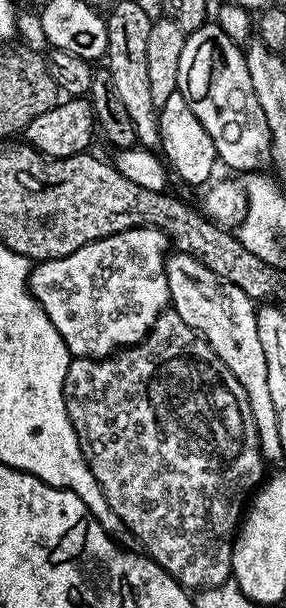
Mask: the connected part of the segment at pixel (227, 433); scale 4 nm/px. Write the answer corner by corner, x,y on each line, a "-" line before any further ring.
168,309
159,314
157,321
151,327
151,332
143,338
142,343
108,355
106,359
72,358
69,369
65,373
63,396
69,421
75,426
79,438
81,453
93,477
97,477
105,493
105,501
109,501
109,509
113,509
113,513
121,517
128,532
139,538
138,546
154,563
166,569
182,587
202,589
219,587
222,583
228,582
232,578
231,545
241,526
245,504
264,478
265,460
257,441
257,425
253,425
253,413
249,413
249,397
245,397
245,389
241,389
241,381
237,381
237,377
233,377
233,373
225,369
225,361
221,361
221,357
213,353
210,345
192,327
185,325
185,321
181,321
181,317
175,310

